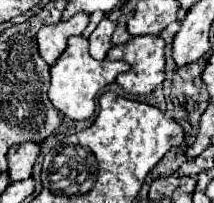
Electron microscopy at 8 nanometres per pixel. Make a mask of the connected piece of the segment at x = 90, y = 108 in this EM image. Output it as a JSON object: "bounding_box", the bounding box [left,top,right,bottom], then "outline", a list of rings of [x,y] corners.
{"bounding_box":[48,36,128,120],"outline":[[[70,36],[68,48],[64,54],[56,60],[52,66],[52,80],[50,80],[50,90],[48,98],[54,104],[56,110],[60,110],[64,116],[72,120],[86,120],[94,114],[94,98],[96,94],[110,82],[120,72],[126,72],[128,64],[126,62],[112,62],[108,58],[104,60],[94,60],[88,52],[88,40],[84,36]]]}

